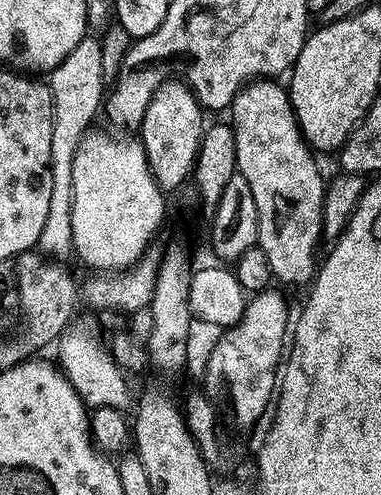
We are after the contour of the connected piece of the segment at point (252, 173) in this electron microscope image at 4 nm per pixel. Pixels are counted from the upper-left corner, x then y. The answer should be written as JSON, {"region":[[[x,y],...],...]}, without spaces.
{"region":[[[270,78],[252,80],[236,94],[228,115],[236,142],[236,172],[247,179],[253,201],[256,202],[256,218],[259,222],[257,247],[262,248],[264,258],[268,258],[270,275],[277,283],[279,280],[282,284],[309,285],[316,271],[314,255],[318,252],[318,239],[324,236],[322,198],[326,193],[326,184],[314,161],[315,153],[298,128],[294,107],[290,105],[289,91]]]}

